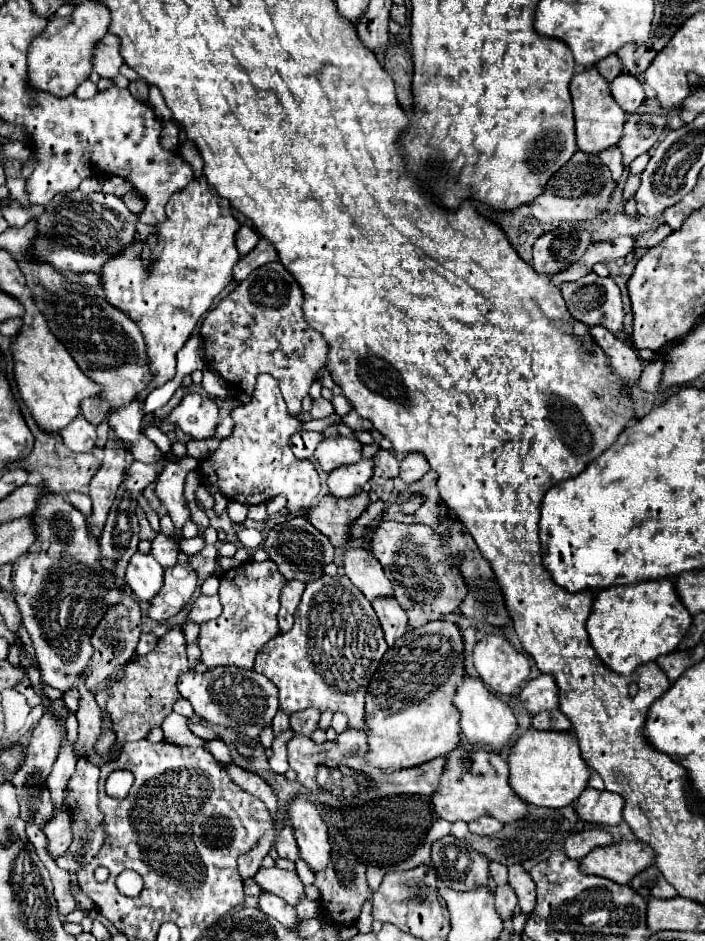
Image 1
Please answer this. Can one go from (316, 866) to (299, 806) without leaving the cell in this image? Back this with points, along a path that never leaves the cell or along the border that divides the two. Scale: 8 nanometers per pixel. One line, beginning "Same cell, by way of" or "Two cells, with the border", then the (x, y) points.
Same cell, by way of (312, 836)

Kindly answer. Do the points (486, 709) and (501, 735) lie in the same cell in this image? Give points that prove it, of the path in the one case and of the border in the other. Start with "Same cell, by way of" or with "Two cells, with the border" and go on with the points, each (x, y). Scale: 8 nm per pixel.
Same cell, by way of (496, 720)

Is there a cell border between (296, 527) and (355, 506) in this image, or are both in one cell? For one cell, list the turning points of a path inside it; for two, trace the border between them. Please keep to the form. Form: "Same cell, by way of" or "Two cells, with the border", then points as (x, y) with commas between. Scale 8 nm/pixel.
Two cells, with the border (306, 514), (309, 522), (319, 532), (326, 534), (336, 549)

